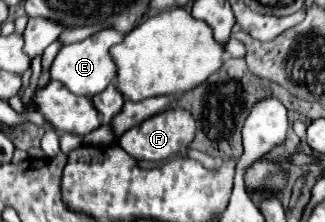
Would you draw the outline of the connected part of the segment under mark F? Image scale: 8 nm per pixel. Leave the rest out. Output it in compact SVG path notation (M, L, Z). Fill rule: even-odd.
M172 108L166 110L162 114L150 116L148 120L144 120L144 124L130 128L128 132L124 132L124 136L120 136L118 144L124 152L128 152L132 158L136 160L150 160L150 162L164 162L170 160L172 156L176 156L178 152L186 150L188 144L194 138L194 120L192 114L184 108Z

